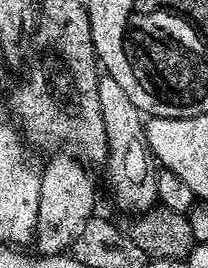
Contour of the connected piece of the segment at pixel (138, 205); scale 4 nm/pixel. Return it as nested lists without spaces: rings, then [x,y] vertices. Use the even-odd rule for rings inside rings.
[[[107,76],[101,77],[98,84],[98,104],[102,108],[102,124],[106,124],[108,141],[108,153],[103,163],[104,174],[108,177],[108,190],[116,197],[116,202],[122,209],[129,210],[129,215],[143,214],[158,202],[158,163],[152,157],[152,150],[146,140],[145,115],[140,113],[134,100],[126,96],[126,91],[118,84],[118,80]]]

